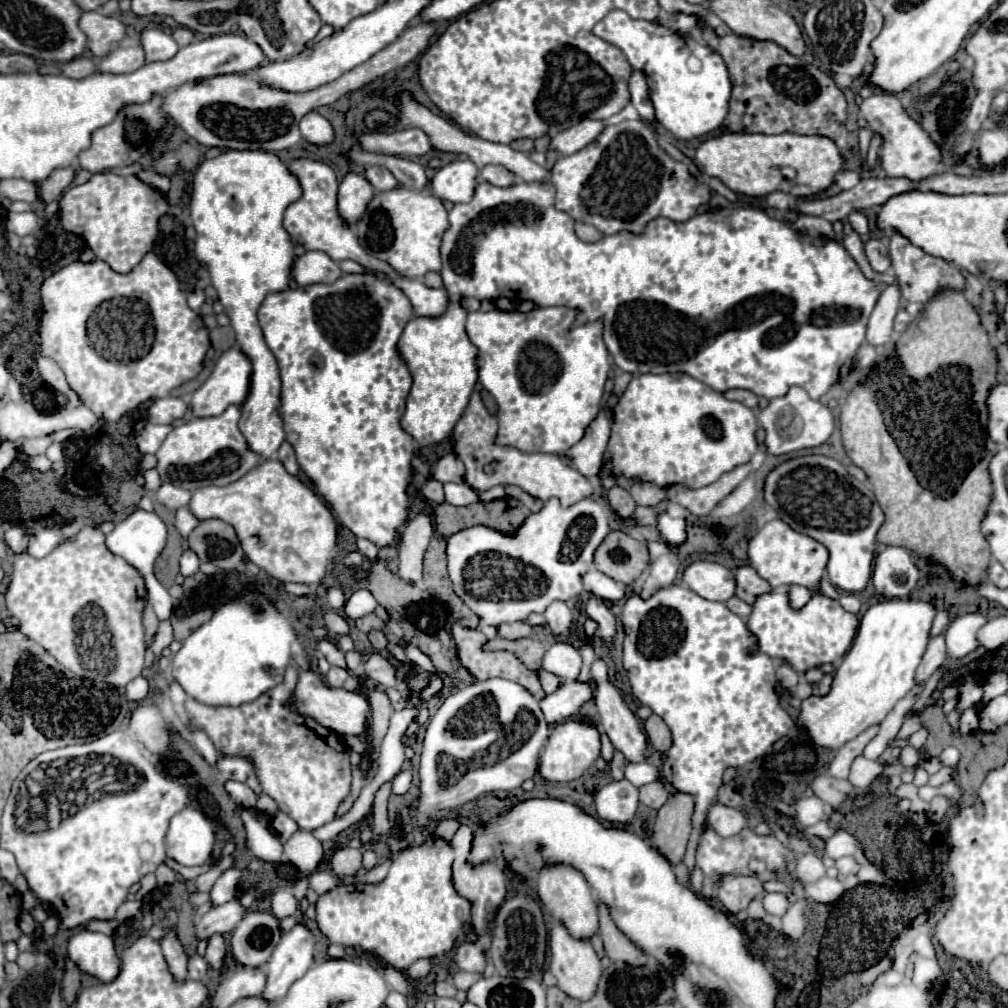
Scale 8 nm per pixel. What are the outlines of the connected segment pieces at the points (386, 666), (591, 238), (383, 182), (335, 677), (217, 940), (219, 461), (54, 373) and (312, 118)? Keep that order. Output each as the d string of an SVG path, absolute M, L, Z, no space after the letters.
M379 652L371 654L371 658L365 662L365 674L381 686L383 682L395 682L395 666L389 658L383 658Z
M575 222L575 234L577 234L583 242L597 242L597 240L603 236L599 230L595 230L593 226L583 224L583 222Z
M369 166L363 176L371 182L371 186L377 190L377 192L385 192L385 190L393 190L397 186L395 182L395 176L383 168L383 166Z
M331 666L329 672L325 674L325 680L329 686L343 686L343 682L349 678L349 670L339 668L339 666Z
M213 934L207 938L207 962L215 968L221 970L223 960L225 960L225 938L221 934Z
M229 406L223 414L219 416L211 416L211 418L193 418L187 424L181 424L177 428L173 428L167 438L163 440L161 448L157 450L157 470L163 482L171 482L177 488L185 488L185 490L197 490L203 486L227 486L235 480L239 480L243 474L247 474L251 468L255 468L261 462L261 456L257 452L253 452L245 440L245 436L241 434L237 422L239 422L241 410L239 406Z
M41 356L41 358L37 358L37 364L39 364L39 374L41 374L41 378L43 378L49 386L53 386L53 388L59 390L59 392L67 392L67 390L69 390L69 384L67 384L67 380L65 380L65 374L63 374L63 370L57 366L55 360Z
M315 110L307 112L301 118L299 130L301 130L301 136L307 142L311 142L311 144L329 144L329 142L333 142L333 128L331 128L331 124L321 114L317 114Z

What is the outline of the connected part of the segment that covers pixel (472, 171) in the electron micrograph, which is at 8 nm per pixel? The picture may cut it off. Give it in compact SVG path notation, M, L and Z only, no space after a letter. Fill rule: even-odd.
M455 160L437 170L431 180L431 192L439 200L449 200L453 204L469 202L477 186L477 174L479 170L471 160Z

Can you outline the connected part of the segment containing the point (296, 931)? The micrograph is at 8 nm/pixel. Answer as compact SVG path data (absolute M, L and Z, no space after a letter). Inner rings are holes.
M297 924L293 930L285 932L265 966L267 984L261 994L263 1000L267 1000L269 1004L281 1000L287 994L289 986L313 966L313 954L315 940L307 926Z

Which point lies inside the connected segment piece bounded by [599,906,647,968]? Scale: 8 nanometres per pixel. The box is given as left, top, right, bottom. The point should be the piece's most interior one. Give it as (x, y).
(617, 946)

